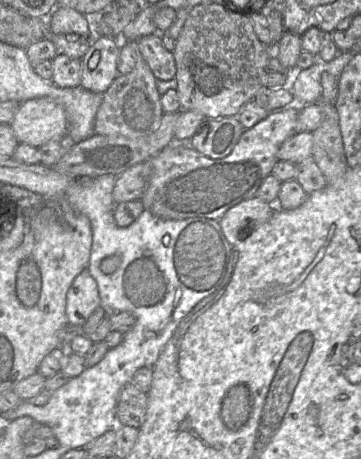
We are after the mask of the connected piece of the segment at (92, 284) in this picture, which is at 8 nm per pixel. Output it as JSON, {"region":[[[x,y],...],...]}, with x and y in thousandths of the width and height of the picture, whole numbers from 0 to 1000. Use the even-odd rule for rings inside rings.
{"region":[[[241,586],[199,614],[183,645],[188,706],[233,710],[249,686],[280,667],[271,621]]]}

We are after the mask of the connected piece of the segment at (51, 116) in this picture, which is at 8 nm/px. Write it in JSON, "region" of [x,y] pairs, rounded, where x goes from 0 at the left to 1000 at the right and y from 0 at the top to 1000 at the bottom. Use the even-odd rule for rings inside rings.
{"region":[[[91,214],[61,222],[28,275],[53,312],[97,322],[188,294],[180,240],[133,214]]]}

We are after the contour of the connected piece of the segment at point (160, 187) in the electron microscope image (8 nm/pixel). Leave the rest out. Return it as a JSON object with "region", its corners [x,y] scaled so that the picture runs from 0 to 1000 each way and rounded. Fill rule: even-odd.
{"region":[[[809,229],[806,235],[751,244],[742,253],[673,290],[634,338],[612,346],[584,346],[543,329],[524,316],[524,307],[479,303],[435,338],[418,344],[421,379],[404,412],[388,431],[399,455],[427,471],[460,479],[501,479],[557,473],[609,479],[645,449],[706,427],[726,394],[751,381],[753,368],[770,351],[770,329],[781,312],[820,290],[820,270],[831,233],[848,229]]]}

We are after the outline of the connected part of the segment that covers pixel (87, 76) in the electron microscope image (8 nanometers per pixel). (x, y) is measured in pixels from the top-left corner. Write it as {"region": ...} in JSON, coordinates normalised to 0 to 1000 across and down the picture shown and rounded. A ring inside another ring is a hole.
{"region":[[[266,78],[227,124],[222,187],[263,200],[291,203],[321,168],[335,89],[299,78]]]}

